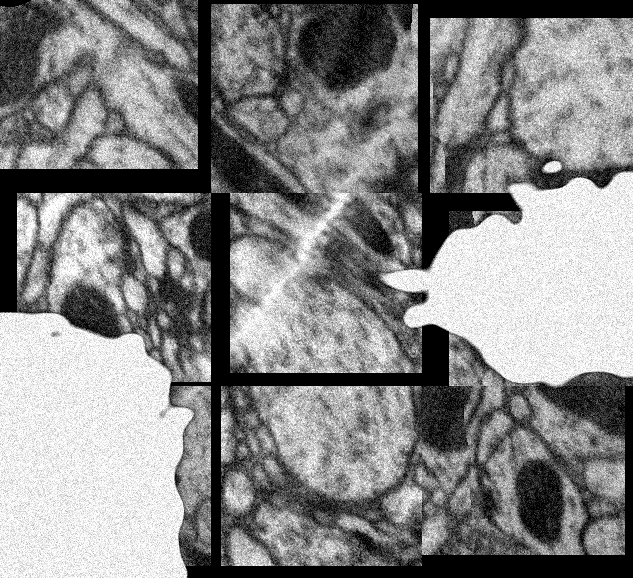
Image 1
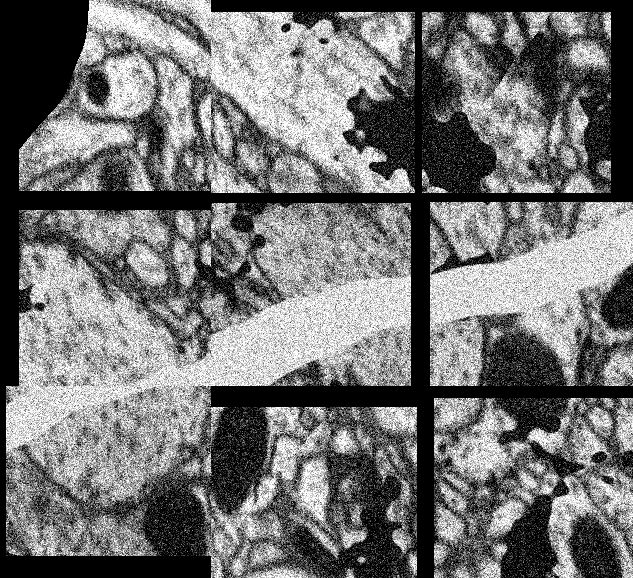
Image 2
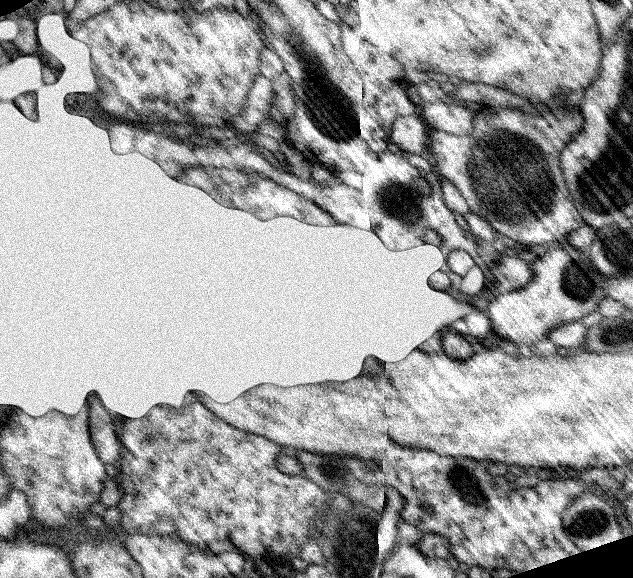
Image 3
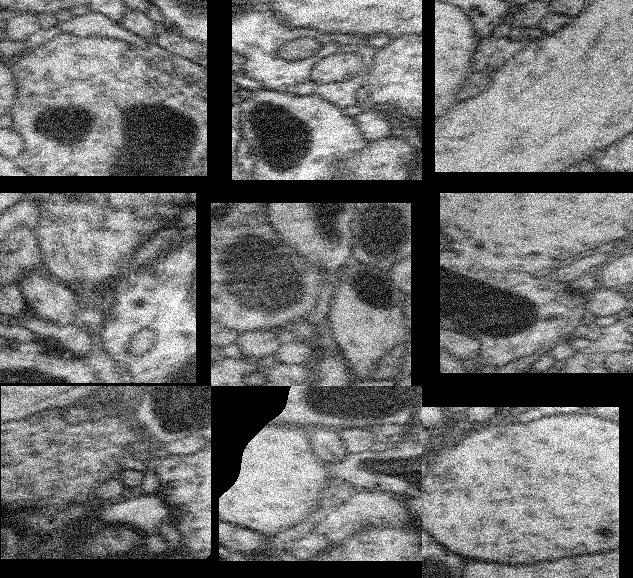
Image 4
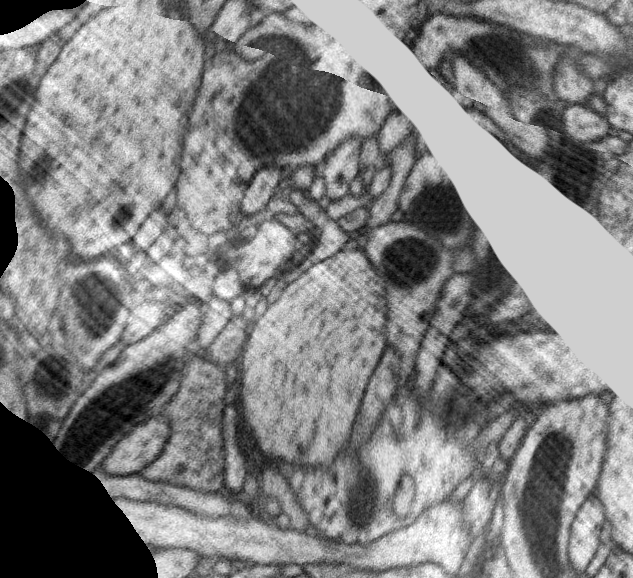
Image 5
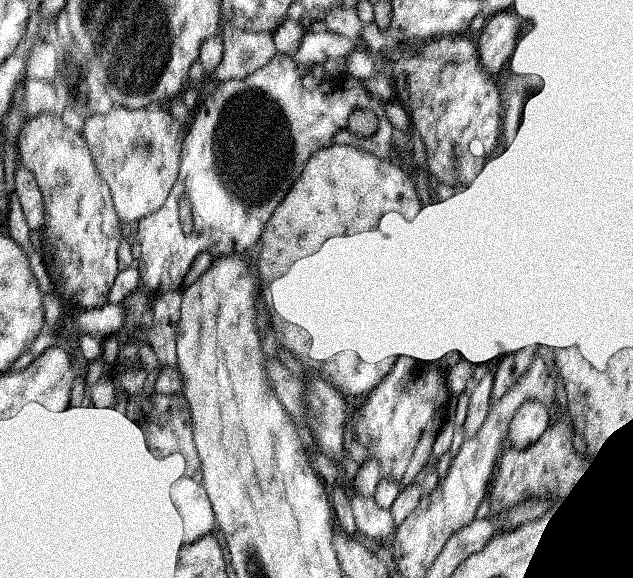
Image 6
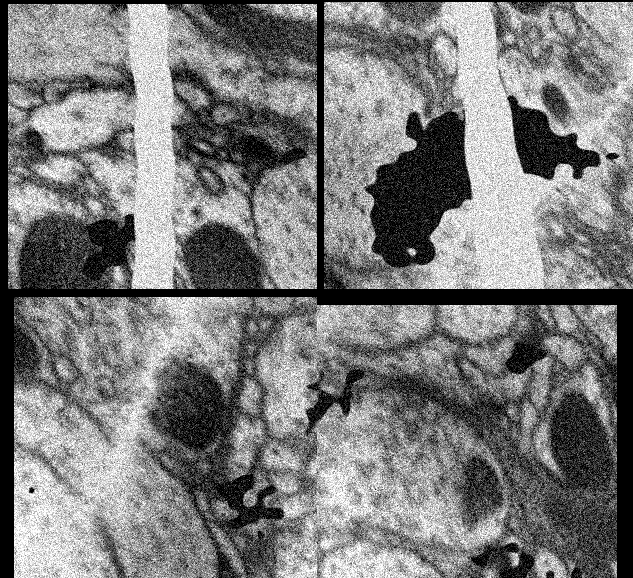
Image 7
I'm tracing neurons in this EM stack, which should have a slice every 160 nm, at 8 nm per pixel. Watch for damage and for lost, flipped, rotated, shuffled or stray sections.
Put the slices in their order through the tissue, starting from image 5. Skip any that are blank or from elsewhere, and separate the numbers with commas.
5, 1, 6, 2, 4, 3, 7

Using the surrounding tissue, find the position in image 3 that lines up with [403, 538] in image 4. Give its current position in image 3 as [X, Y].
[226, 60]

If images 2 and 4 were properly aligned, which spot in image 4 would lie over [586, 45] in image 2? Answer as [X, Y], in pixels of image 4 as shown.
[38, 538]

